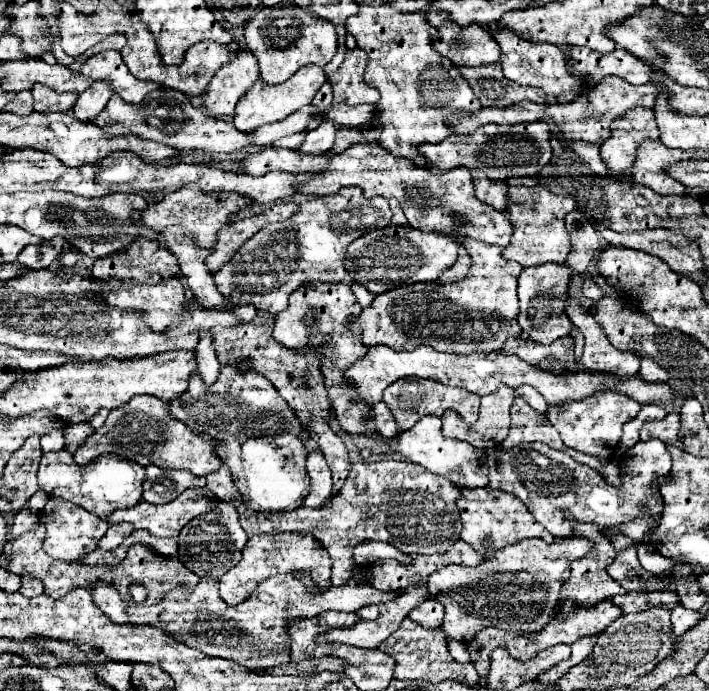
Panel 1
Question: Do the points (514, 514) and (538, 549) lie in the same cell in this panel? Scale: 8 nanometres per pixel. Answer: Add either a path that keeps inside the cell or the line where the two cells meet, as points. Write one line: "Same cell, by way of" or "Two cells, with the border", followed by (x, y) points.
Two cells, with the border (484, 558), (492, 557), (503, 547), (521, 542), (523, 539), (543, 538), (546, 541), (551, 541), (553, 537)

